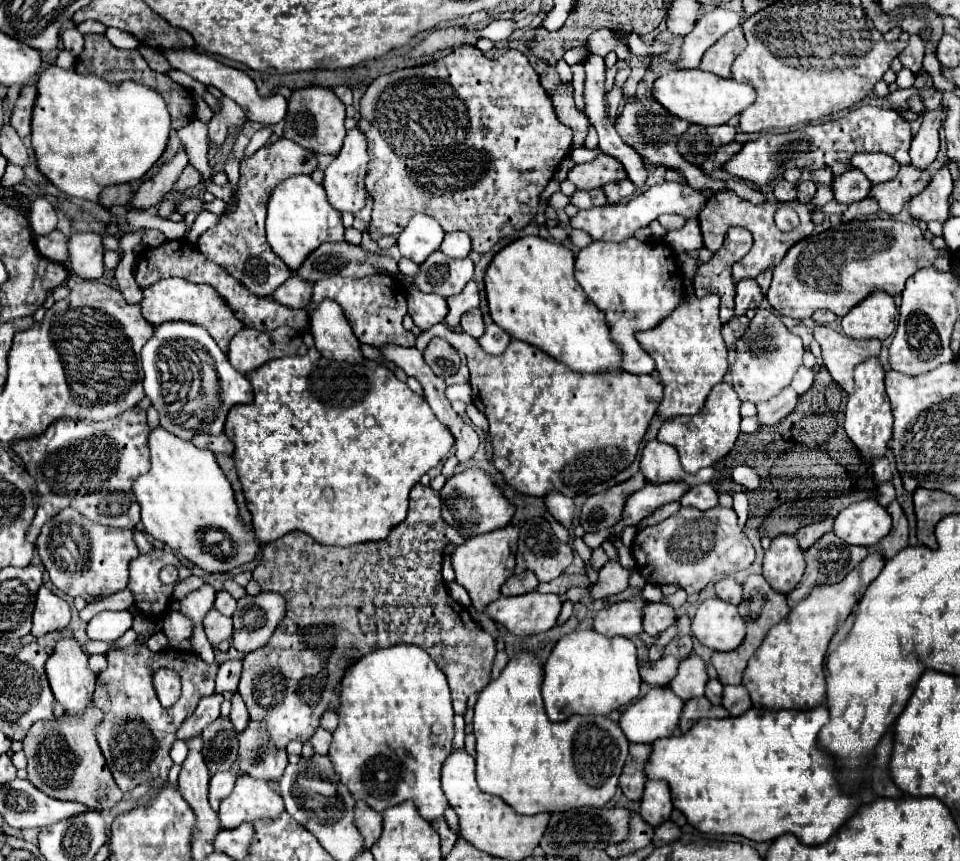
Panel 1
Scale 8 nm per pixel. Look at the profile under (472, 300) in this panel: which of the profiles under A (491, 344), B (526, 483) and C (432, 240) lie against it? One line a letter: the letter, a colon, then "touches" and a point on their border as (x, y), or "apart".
A: apart
B: touches (449, 327)
C: apart

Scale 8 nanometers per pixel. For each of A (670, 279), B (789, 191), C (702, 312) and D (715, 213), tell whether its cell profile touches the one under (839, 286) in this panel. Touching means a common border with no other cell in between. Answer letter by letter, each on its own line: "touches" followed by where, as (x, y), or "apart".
A: apart
B: apart
C: apart
D: touches (789, 248)

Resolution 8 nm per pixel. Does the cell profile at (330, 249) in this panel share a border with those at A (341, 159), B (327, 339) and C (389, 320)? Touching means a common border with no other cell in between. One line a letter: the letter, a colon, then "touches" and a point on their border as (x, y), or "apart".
A: apart
B: apart
C: touches (354, 277)

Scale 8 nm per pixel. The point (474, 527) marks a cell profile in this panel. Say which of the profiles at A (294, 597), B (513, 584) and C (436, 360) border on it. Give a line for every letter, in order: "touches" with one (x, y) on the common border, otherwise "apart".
A: touches (445, 520)
B: apart
C: apart

